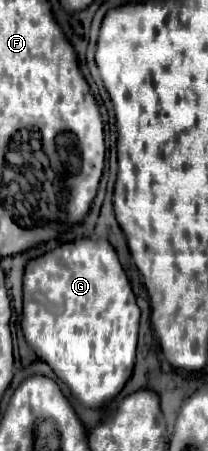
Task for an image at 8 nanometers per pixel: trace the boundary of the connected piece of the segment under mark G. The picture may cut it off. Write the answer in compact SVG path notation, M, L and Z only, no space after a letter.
M79 238L31 260L23 276L21 330L37 358L53 368L83 406L101 408L113 400L131 378L139 331L139 306L123 266L119 268L119 258L113 246L105 238Z

